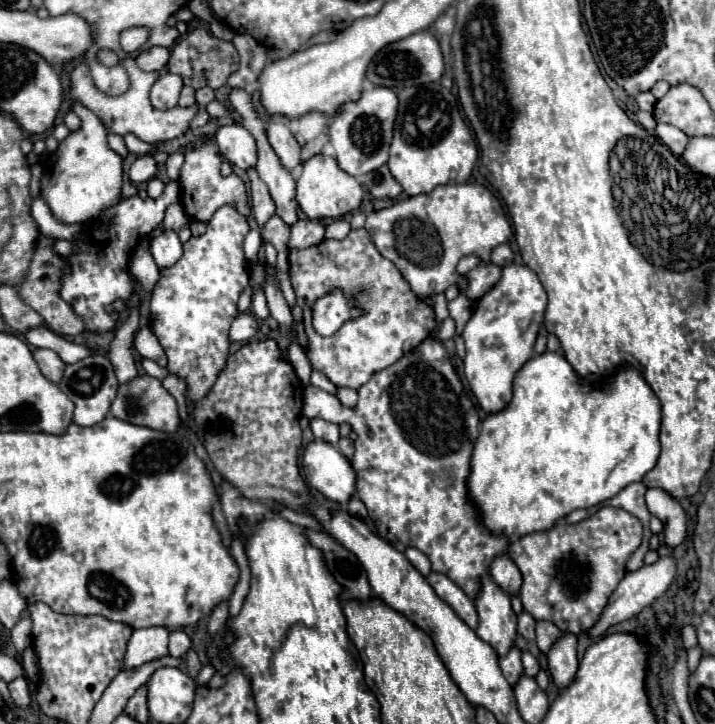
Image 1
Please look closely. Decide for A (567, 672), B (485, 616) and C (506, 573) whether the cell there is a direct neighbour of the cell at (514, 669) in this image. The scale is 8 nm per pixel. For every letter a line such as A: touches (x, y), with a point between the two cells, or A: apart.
A: apart
B: touches (507, 651)
C: apart

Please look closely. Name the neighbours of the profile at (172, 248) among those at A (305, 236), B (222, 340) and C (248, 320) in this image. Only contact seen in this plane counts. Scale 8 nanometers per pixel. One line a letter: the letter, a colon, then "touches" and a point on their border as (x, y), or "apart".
A: apart
B: touches (176, 261)
C: apart

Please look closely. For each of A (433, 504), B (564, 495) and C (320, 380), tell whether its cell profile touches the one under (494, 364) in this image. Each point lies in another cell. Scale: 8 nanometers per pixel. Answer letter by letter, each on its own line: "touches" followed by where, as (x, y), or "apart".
A: touches (473, 400)
B: touches (512, 386)
C: apart

